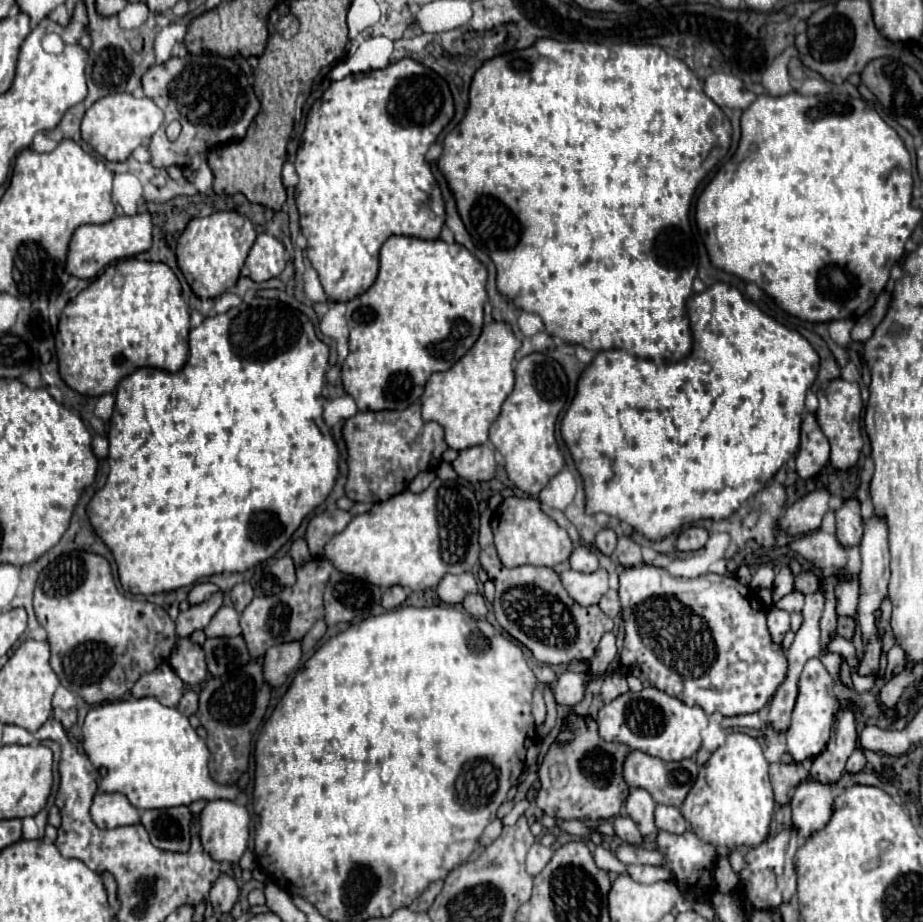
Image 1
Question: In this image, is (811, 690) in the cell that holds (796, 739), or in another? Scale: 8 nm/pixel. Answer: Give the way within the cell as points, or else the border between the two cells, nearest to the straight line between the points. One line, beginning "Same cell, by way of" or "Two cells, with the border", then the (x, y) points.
Same cell, by way of (820, 719)

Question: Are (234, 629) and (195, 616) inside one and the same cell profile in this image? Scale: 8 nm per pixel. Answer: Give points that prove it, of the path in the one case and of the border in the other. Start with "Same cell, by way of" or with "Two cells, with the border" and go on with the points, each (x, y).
Two cells, with the border (204, 631), (211, 623), (217, 610), (226, 603)

